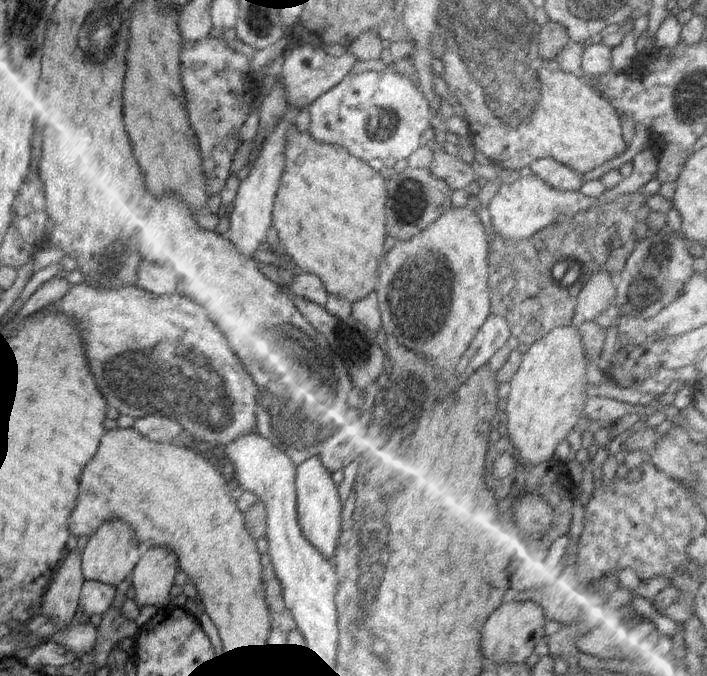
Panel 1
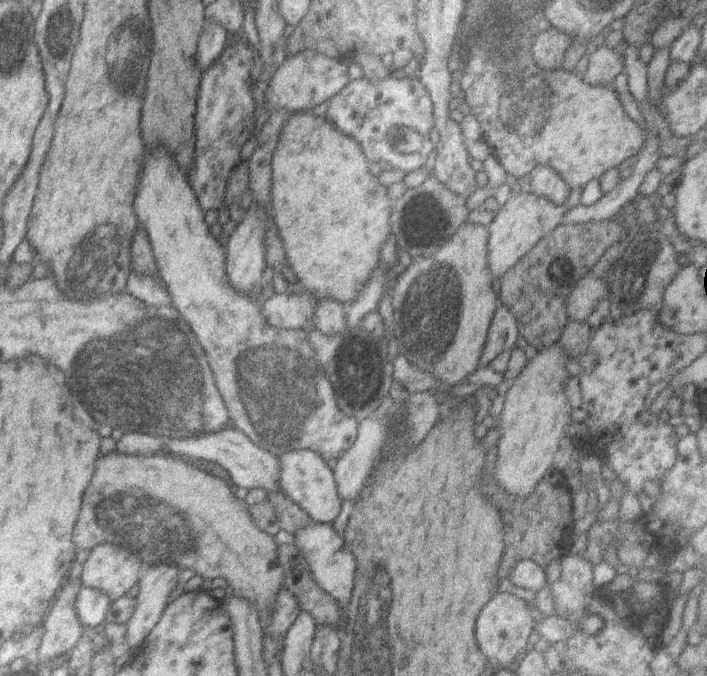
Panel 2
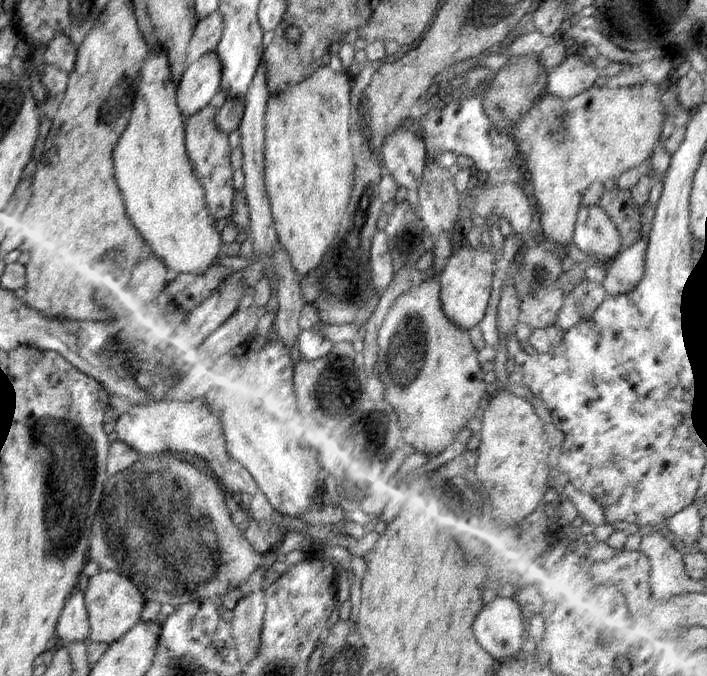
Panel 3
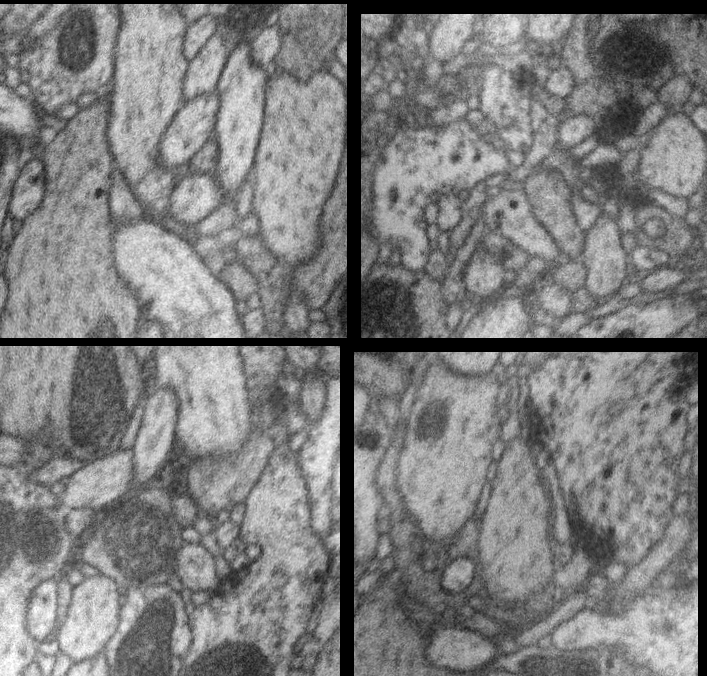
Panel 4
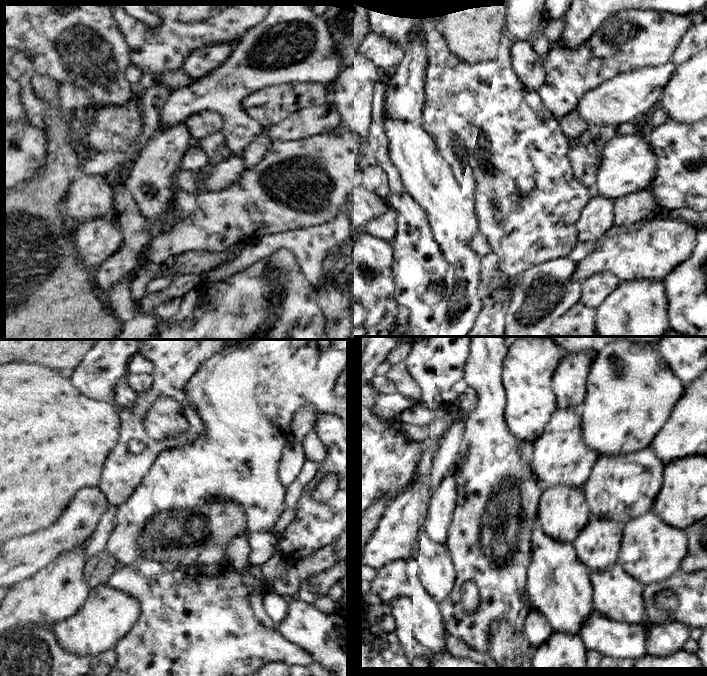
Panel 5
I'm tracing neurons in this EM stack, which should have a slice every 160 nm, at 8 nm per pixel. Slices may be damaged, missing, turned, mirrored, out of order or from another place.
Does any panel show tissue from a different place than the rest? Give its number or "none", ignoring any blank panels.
5

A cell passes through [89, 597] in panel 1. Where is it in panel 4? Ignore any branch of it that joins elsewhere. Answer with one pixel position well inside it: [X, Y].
[42, 614]

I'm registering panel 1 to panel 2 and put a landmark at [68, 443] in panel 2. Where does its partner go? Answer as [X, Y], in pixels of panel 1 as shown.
[78, 430]

